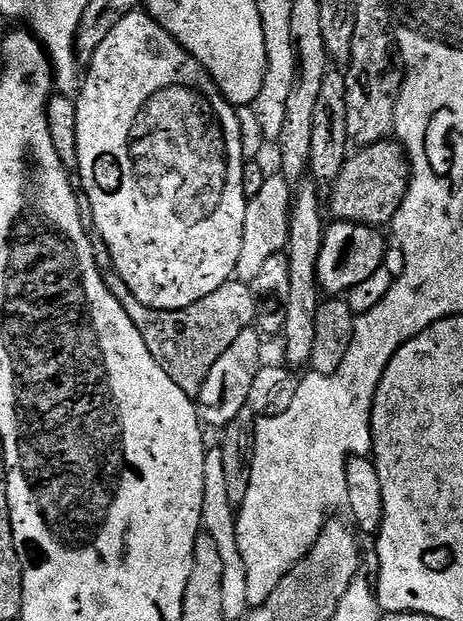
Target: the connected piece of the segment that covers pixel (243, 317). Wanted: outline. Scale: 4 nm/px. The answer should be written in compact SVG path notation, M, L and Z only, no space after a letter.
M113 270L103 271L102 277L112 290L112 294L124 306L128 318L140 330L140 338L144 338L144 346L148 346L148 354L160 362L164 374L184 390L192 398L197 398L204 382L208 378L208 370L216 366L220 354L240 338L240 334L255 323L260 312L260 305L254 298L254 289L249 283L237 278L231 278L220 290L208 294L208 298L200 298L192 306L184 310L156 310L144 306L128 286L120 278L120 274Z

